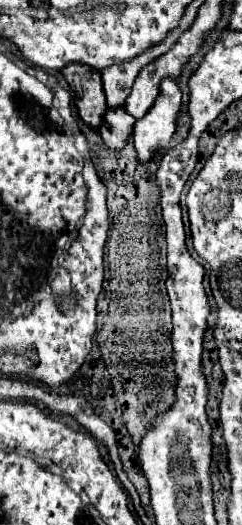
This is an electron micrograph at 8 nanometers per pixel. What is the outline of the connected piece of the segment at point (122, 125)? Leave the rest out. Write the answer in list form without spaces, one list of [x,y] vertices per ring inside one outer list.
[[[125,108],[107,110],[105,120],[99,126],[99,134],[101,134],[107,150],[121,152],[127,146],[129,136],[133,134],[133,124],[135,124],[135,118],[125,114]]]

